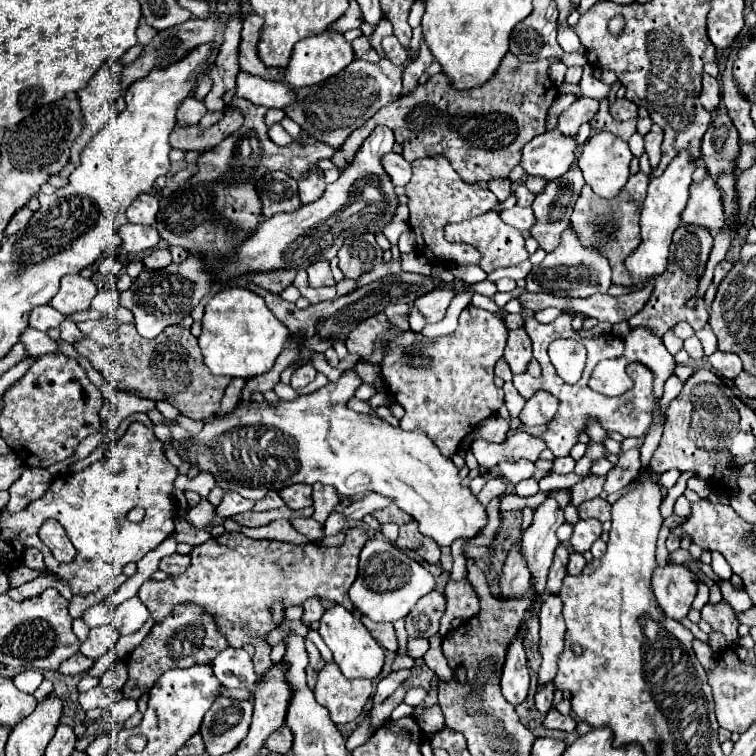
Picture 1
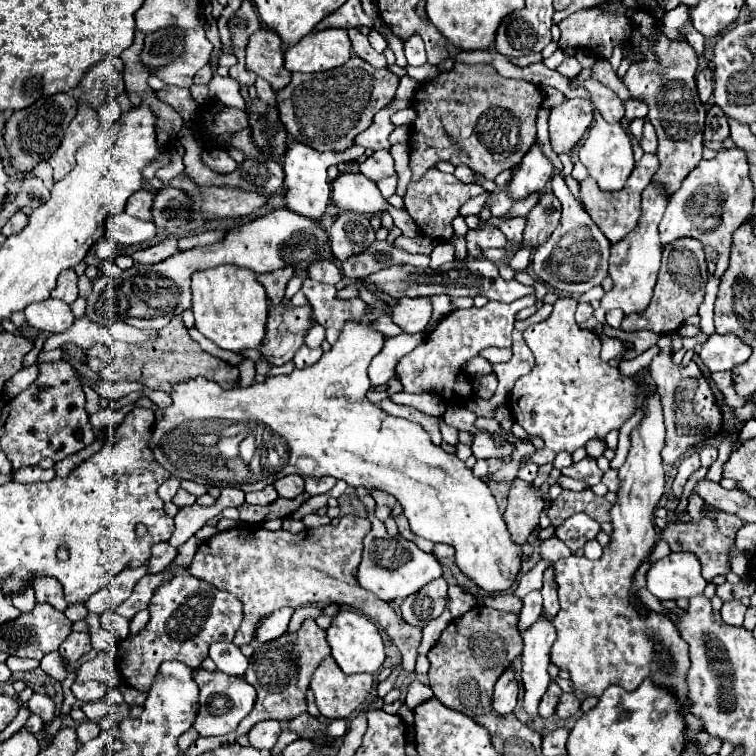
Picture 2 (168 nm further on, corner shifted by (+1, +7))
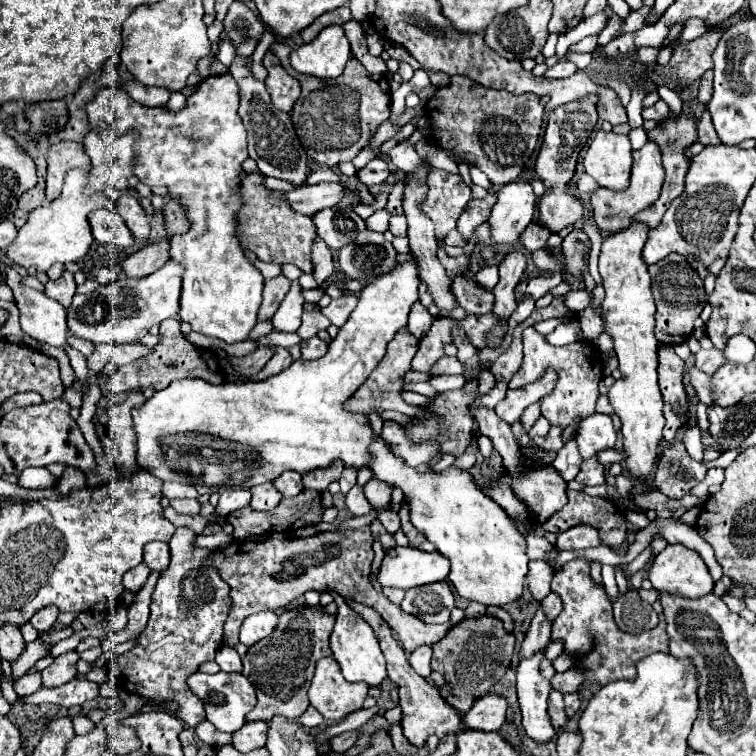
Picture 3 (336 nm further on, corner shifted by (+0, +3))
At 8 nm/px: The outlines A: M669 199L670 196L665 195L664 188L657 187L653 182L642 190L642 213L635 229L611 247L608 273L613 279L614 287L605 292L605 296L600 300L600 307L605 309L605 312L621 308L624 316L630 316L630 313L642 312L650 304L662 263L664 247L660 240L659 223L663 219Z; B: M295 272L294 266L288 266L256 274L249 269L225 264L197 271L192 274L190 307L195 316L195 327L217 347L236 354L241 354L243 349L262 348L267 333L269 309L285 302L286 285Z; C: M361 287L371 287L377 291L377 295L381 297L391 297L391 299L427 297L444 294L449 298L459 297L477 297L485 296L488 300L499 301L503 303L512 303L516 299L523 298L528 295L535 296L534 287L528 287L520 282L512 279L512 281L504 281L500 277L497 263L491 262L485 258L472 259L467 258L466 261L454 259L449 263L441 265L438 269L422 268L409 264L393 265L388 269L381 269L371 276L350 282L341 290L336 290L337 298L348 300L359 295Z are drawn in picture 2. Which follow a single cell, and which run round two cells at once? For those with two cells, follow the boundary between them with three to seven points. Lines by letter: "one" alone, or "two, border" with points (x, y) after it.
A: one
B: two, border (258, 274), (256, 278), (263, 287), (267, 301), (271, 306)
C: one

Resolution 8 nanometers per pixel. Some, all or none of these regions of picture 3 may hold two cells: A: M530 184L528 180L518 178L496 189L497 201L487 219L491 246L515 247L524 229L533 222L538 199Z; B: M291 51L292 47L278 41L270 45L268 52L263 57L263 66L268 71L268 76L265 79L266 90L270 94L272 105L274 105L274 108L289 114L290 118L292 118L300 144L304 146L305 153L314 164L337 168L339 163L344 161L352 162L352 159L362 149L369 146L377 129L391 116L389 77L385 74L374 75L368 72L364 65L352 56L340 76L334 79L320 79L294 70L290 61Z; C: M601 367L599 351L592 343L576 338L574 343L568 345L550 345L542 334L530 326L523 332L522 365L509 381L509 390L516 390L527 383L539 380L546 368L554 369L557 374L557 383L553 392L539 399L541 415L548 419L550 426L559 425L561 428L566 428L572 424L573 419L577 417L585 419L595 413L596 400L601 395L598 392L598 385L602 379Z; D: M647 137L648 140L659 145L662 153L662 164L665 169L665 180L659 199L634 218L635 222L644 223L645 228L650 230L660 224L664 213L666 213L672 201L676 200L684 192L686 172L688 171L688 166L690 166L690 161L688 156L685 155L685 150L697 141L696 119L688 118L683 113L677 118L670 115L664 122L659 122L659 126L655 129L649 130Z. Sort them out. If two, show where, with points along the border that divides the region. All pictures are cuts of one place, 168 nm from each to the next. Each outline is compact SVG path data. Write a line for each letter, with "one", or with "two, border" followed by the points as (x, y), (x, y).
A: one
B: two, border (268, 52), (274, 54), (281, 66), (299, 83), (300, 95), (295, 100), (290, 114)
C: one
D: one

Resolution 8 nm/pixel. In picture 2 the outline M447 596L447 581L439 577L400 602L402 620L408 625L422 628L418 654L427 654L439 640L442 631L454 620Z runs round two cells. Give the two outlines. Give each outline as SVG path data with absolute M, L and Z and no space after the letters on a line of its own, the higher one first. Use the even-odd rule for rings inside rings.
M439 577L400 602L402 620L408 625L425 627L443 613L448 596L448 584Z
M447 597L441 616L437 617L437 619L433 619L433 621L429 621L429 623L422 628L422 640L418 654L427 654L427 652L433 648L435 643L439 640L442 631L444 631L453 620L454 618L450 611L450 599Z

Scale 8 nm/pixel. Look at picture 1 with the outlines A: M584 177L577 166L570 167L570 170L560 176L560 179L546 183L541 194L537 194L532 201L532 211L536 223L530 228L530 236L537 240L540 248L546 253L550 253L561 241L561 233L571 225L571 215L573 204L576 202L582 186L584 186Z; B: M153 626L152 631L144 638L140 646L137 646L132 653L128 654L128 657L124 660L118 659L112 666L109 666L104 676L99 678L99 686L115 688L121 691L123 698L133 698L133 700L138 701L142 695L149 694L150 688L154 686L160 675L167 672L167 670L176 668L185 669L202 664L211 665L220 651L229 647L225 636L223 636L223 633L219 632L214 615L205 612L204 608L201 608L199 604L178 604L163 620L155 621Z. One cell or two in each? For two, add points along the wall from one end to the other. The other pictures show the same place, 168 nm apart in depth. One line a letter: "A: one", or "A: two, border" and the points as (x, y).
A: one
B: two, border (124, 660), (126, 680), (121, 690)

